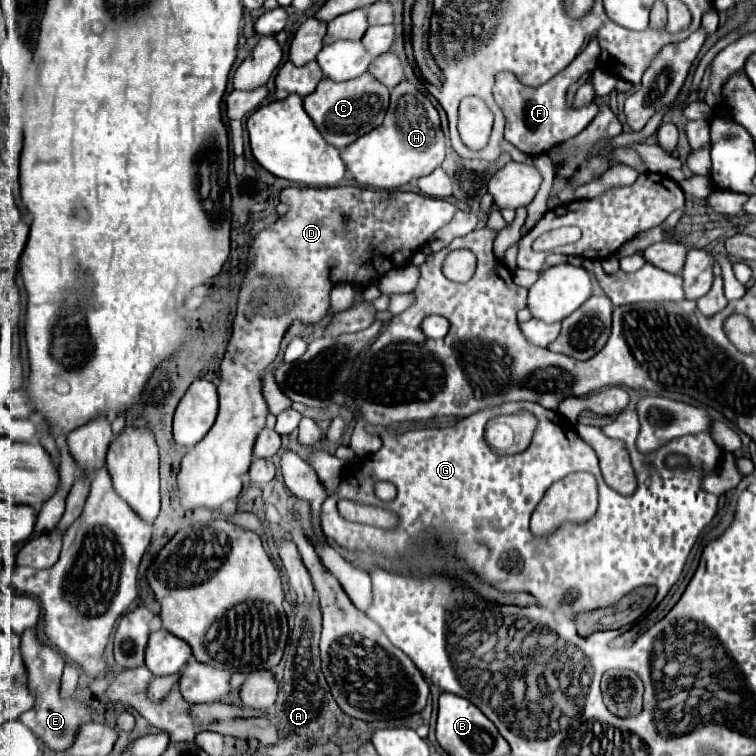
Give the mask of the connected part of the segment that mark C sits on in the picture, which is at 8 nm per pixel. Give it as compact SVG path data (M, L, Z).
M363 73L361 77L345 83L337 83L323 77L317 89L303 99L303 107L307 115L313 119L323 139L333 147L343 149L349 143L363 137L365 133L373 131L377 125L381 125L383 115L389 107L389 89L381 85L371 73Z

